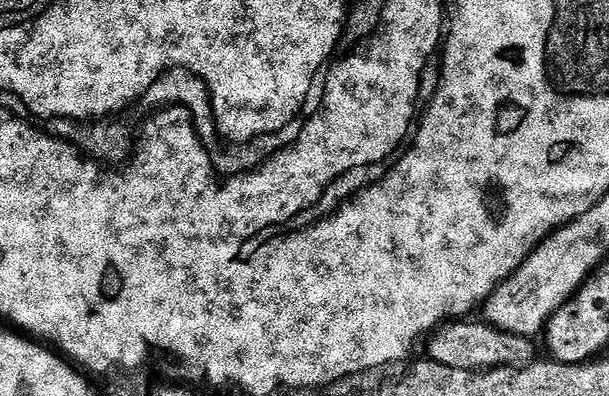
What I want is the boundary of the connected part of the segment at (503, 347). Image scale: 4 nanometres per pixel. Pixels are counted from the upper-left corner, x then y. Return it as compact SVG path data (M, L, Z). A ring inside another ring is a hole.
M459 319L438 326L429 334L429 360L444 363L444 367L460 367L461 369L495 369L501 365L529 365L535 360L535 342L528 337L512 335L487 325L481 320Z

